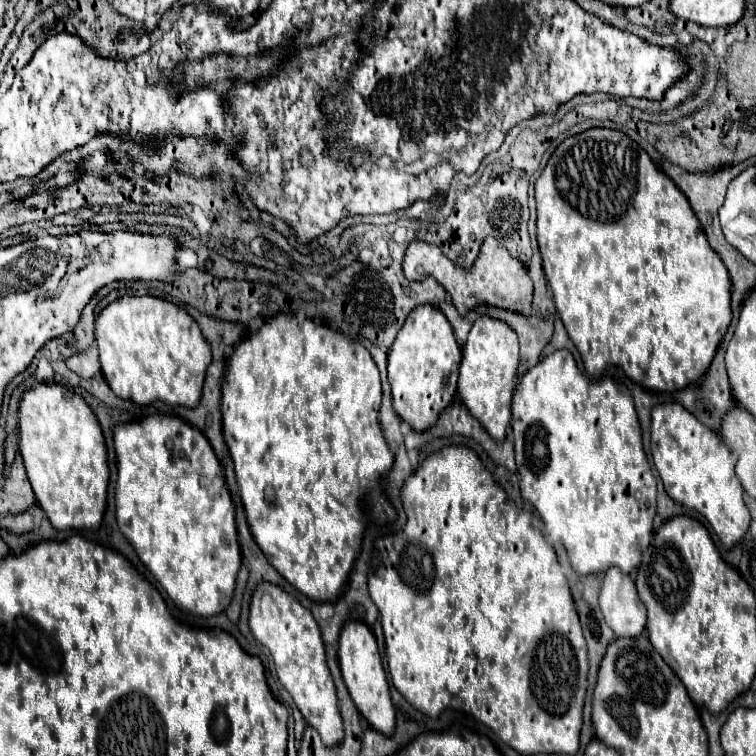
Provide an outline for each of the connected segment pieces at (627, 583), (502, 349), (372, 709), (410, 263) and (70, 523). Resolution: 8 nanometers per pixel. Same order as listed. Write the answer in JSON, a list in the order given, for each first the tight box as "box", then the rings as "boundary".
[{"box":[600,569,644,637],"boundary":[[[620,569],[606,571],[600,591],[600,609],[616,637],[638,637],[644,631],[644,603],[636,593],[634,581],[620,573]]]},{"box":[458,317,518,441],"boundary":[[[478,317],[468,333],[468,341],[462,351],[458,395],[468,411],[488,429],[492,439],[502,441],[510,423],[510,407],[514,393],[514,377],[518,369],[518,337],[504,325],[504,321],[492,317]]]},{"box":[338,621,396,737],"boundary":[[[348,621],[340,633],[340,647],[338,647],[338,663],[344,677],[344,683],[354,697],[354,703],[362,717],[370,723],[372,729],[390,737],[396,729],[396,711],[390,699],[390,689],[386,681],[386,673],[382,667],[382,659],[378,653],[376,639],[372,631],[362,621]]]},{"box":[404,237,532,315],"boundary":[[[488,237],[482,243],[480,255],[472,269],[462,269],[458,265],[452,265],[452,261],[448,261],[436,245],[428,245],[424,241],[412,241],[404,255],[404,275],[410,281],[422,281],[426,277],[434,277],[450,293],[454,307],[458,309],[460,315],[468,315],[468,311],[480,303],[504,309],[508,305],[504,305],[502,299],[514,299],[516,303],[514,311],[530,315],[532,299],[520,299],[520,297],[532,297],[532,279],[528,277],[526,267],[516,257],[512,257],[508,249],[504,249],[504,245],[494,237]]]},{"box":[20,383,108,529],"boundary":[[[42,383],[24,393],[20,401],[20,453],[28,479],[36,493],[36,503],[56,529],[98,529],[106,509],[108,493],[108,453],[100,423],[92,409],[70,387],[60,383]]]}]

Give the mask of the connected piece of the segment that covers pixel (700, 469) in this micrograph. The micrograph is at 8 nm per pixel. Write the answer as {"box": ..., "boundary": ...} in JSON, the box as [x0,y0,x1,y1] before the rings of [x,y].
{"box":[652,403,750,549],"boundary":[[[680,403],[658,405],[652,411],[652,459],[668,497],[704,515],[726,549],[742,541],[750,525],[750,511],[744,503],[744,489],[734,473],[738,457],[726,449],[716,431],[704,427]]]}

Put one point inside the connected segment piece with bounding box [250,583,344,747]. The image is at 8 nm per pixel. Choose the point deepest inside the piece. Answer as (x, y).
(277, 620)

